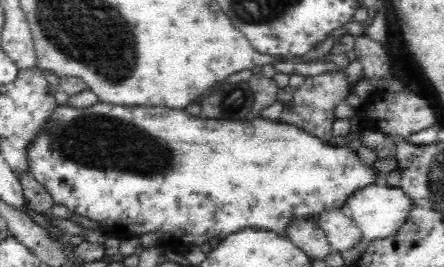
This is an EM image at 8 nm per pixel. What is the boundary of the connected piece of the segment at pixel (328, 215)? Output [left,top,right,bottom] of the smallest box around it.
[318,208,362,251]

